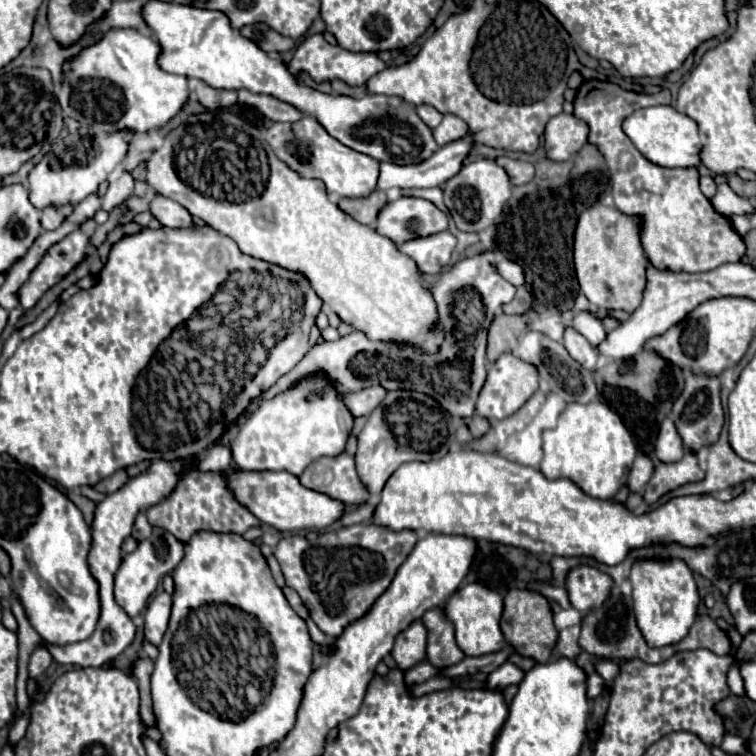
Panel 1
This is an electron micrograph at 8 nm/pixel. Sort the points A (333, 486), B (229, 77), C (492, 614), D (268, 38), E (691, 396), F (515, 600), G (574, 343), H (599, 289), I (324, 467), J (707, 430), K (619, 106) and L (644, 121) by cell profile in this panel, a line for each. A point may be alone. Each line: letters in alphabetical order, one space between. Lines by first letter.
A I
B
C
D
E J
F
G
H
K
L

